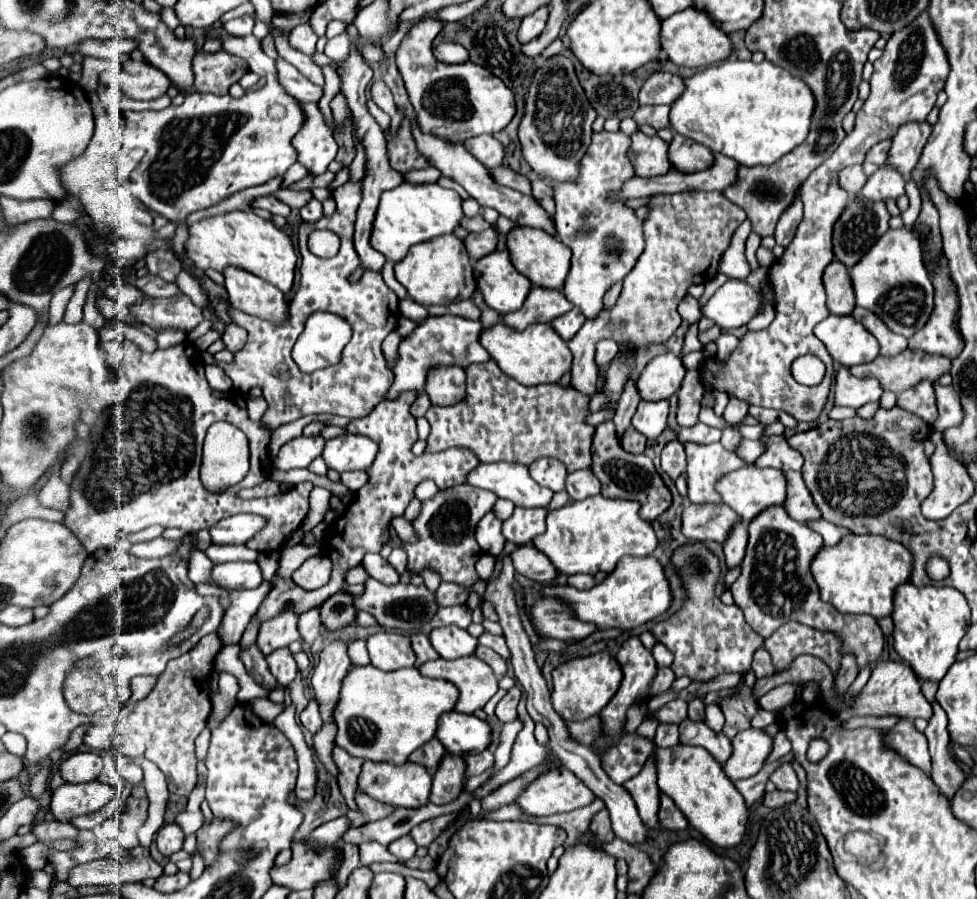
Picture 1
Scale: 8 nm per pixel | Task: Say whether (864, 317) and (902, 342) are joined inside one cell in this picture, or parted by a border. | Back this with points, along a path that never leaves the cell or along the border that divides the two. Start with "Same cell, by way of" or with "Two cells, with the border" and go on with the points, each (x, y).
Same cell, by way of (882, 332)

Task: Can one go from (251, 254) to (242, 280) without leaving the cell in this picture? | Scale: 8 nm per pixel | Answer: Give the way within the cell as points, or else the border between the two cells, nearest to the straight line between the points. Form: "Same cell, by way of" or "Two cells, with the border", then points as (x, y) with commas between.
Two cells, with the border (221, 272), (226, 267), (231, 266), (245, 269), (257, 275), (260, 279), (265, 279), (268, 283), (275, 285), (285, 294)

